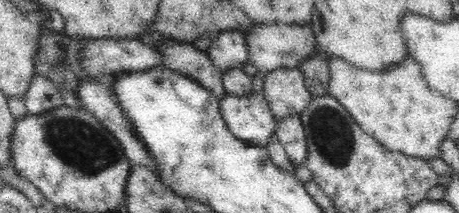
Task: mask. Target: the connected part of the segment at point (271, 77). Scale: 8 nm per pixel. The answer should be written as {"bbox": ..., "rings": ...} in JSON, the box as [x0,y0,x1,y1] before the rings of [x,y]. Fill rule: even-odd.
{"bbox":[261,68,313,121],"rings":[[[279,68],[265,72],[261,92],[279,121],[300,114],[313,97],[305,85],[303,74],[297,68]]]}

